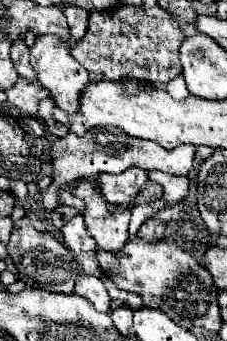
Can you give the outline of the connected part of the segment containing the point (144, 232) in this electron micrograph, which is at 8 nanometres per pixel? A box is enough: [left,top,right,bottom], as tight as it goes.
[139,217,165,241]

